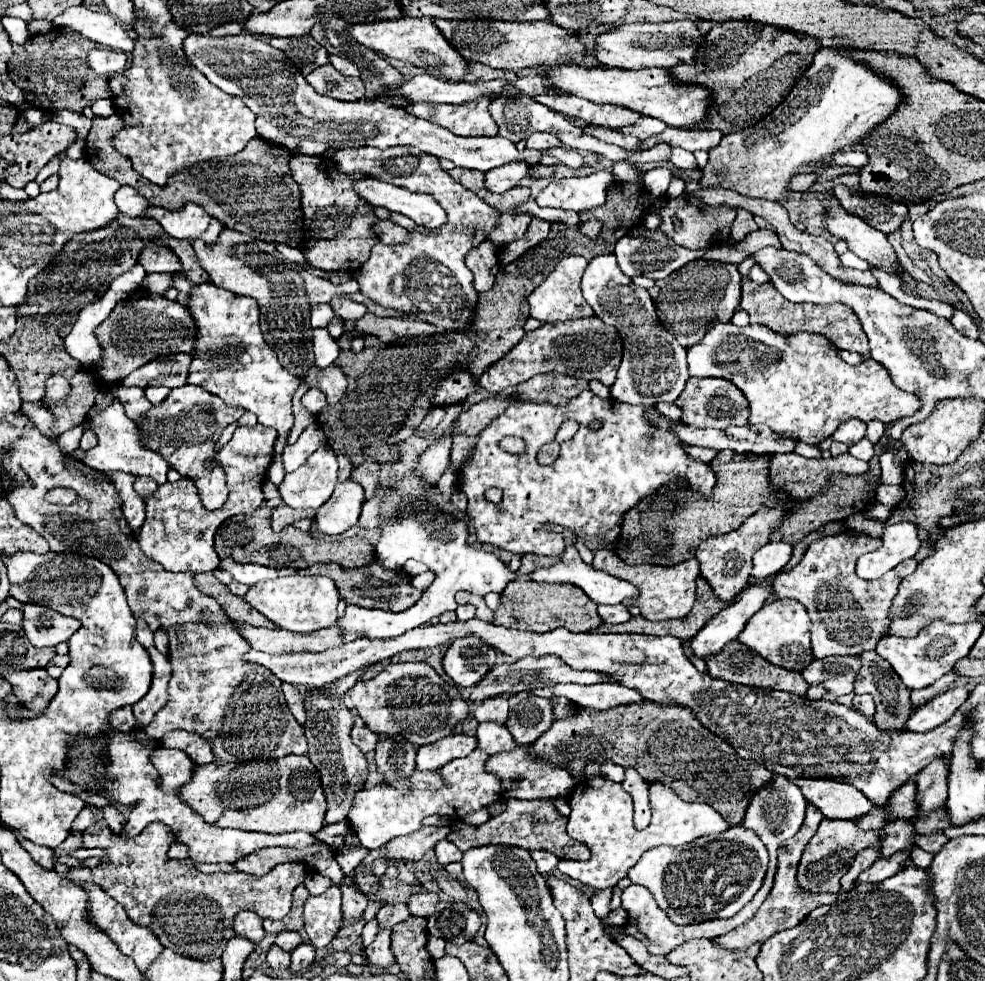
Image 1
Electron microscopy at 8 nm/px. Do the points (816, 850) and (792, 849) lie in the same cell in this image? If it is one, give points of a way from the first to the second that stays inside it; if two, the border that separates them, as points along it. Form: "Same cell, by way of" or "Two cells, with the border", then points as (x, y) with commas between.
Two cells, with the border (823, 818), (816, 833), (810, 838), (808, 845), (804, 848), (800, 863), (798, 864), (796, 878), (802, 890), (806, 892), (838, 894)

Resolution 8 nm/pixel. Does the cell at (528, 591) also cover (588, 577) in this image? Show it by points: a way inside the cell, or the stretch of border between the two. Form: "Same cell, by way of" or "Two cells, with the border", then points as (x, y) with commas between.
Two cells, with the border (536, 570), (529, 573), (529, 577), (534, 582), (573, 584), (580, 588), (580, 590), (583, 590), (584, 594), (588, 595), (588, 598)

